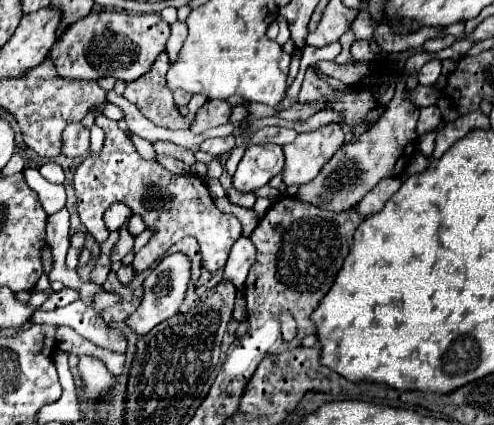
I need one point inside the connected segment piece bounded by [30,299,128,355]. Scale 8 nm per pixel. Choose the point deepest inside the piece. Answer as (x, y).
(78, 315)

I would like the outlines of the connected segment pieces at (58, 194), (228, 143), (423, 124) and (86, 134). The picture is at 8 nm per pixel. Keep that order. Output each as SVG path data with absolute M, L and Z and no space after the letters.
M24 169L24 175L26 175L26 183L38 193L40 203L42 203L42 207L46 209L48 215L60 211L60 209L66 205L64 185L48 183L48 181L38 173L38 169Z
M228 135L228 137L216 137L216 139L206 139L202 145L200 145L200 151L204 153L210 153L210 155L224 155L228 151L232 151L234 147L234 137Z
M430 105L430 107L420 108L420 119L418 119L418 135L432 131L442 119L442 113L438 109L438 105Z
M80 123L68 125L62 133L62 155L66 157L80 157L88 153L90 147L90 131Z

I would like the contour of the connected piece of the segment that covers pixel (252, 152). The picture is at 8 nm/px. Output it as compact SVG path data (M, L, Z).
M248 145L246 153L234 175L234 187L238 191L254 191L256 187L266 185L280 169L284 167L284 153L280 145Z

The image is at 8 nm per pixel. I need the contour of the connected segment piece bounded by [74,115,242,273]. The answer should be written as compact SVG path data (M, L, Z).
M98 115L96 125L106 133L106 147L98 157L86 157L74 173L78 213L86 231L92 233L98 242L104 242L110 234L103 220L104 211L114 201L122 201L132 209L132 213L144 219L146 227L156 229L154 237L134 255L136 273L148 269L184 235L196 237L202 251L202 267L206 271L216 273L224 269L234 241L242 235L240 221L234 215L218 211L206 185L196 175L180 177L170 173L156 161L142 159L116 121Z

